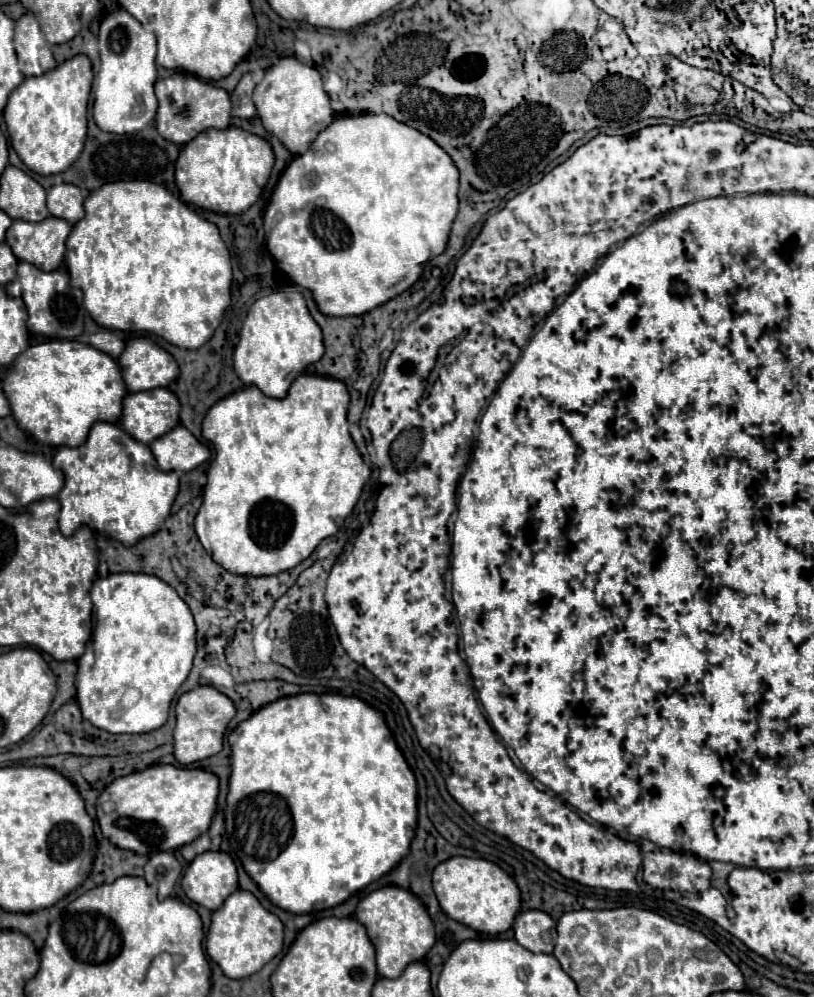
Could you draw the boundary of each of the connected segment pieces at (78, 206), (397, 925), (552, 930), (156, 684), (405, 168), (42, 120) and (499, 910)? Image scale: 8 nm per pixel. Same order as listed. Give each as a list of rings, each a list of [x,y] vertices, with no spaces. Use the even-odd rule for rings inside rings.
[[[61,183],[47,191],[47,207],[53,217],[77,223],[83,217],[83,195],[77,185]]]
[[[397,885],[375,889],[361,899],[355,909],[355,919],[365,925],[371,943],[377,947],[377,971],[387,979],[401,975],[409,963],[421,961],[435,945],[435,927],[427,909],[411,891]]]
[[[539,909],[521,911],[513,923],[519,945],[533,953],[551,953],[557,939],[557,923]]]
[[[113,573],[109,577],[93,581],[91,587],[95,631],[87,643],[83,657],[79,657],[79,669],[75,677],[76,700],[81,713],[95,727],[109,733],[149,733],[159,729],[167,717],[175,691],[187,679],[195,657],[195,621],[187,603],[177,595],[173,587],[155,575],[147,573]],[[127,689],[137,691],[137,701],[125,709],[123,693]]]
[[[385,113],[339,115],[333,119],[333,123],[325,131],[319,133],[317,141],[313,143],[313,147],[307,153],[297,155],[287,165],[279,183],[275,185],[271,201],[269,201],[269,205],[265,209],[265,217],[263,217],[265,233],[269,233],[267,247],[277,261],[277,267],[281,271],[285,271],[297,285],[301,285],[313,293],[313,299],[323,315],[333,315],[333,317],[363,315],[363,313],[369,313],[371,309],[387,303],[389,299],[401,295],[403,291],[407,291],[419,279],[419,275],[423,271],[423,263],[427,263],[429,259],[433,259],[445,251],[451,223],[457,215],[457,203],[459,203],[457,193],[459,193],[459,171],[457,171],[453,159],[449,155],[445,155],[445,151],[441,151],[441,147],[437,147],[437,143],[433,143],[433,139],[429,139],[429,135],[421,135],[421,131],[417,131],[405,123],[397,123],[397,119],[393,119],[391,115],[385,115]]]
[[[75,55],[39,77],[27,77],[11,95],[5,107],[5,123],[11,145],[21,161],[39,175],[65,171],[83,151],[87,135],[87,103],[93,83],[91,59]]]
[[[453,857],[439,863],[433,871],[433,890],[441,909],[455,921],[479,931],[497,935],[511,927],[521,907],[517,883],[495,863],[473,857]]]

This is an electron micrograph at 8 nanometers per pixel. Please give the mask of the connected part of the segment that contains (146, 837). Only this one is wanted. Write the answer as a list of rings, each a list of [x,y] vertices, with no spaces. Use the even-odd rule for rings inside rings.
[[[151,765],[143,771],[135,771],[121,779],[115,779],[97,799],[97,821],[103,835],[117,847],[129,849],[135,853],[151,855],[155,851],[173,851],[191,841],[199,835],[207,833],[215,815],[215,801],[219,793],[219,779],[217,775],[203,771],[203,769],[183,769],[175,765]],[[103,803],[111,803],[111,811],[103,811]]]

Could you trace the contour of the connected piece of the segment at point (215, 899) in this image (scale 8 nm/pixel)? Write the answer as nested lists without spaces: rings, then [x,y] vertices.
[[[205,851],[189,863],[181,887],[191,901],[215,911],[239,887],[237,867],[227,853]]]

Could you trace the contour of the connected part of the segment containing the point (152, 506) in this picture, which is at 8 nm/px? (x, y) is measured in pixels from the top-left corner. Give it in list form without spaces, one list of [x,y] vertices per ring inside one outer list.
[[[99,421],[91,427],[89,439],[83,445],[59,447],[53,465],[65,475],[65,485],[57,495],[61,503],[59,529],[63,535],[71,535],[79,525],[89,525],[131,547],[161,529],[179,493],[179,475],[157,471],[149,447],[137,443],[115,423]]]

